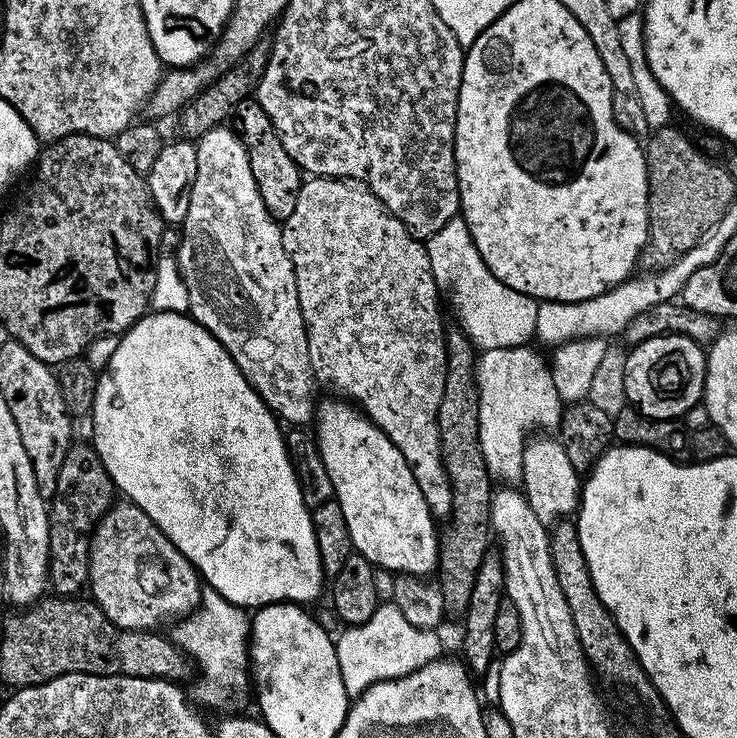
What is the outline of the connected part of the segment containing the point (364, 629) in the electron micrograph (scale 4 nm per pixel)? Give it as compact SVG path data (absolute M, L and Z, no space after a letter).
M394 602L381 603L374 610L374 614L366 622L345 627L344 633L335 637L335 646L338 658L338 670L341 671L342 682L345 683L345 690L349 697L361 696L372 684L377 684L383 680L397 680L411 672L417 672L422 666L426 666L430 660L441 659L440 652L440 632L419 628L412 625L403 616L402 610Z

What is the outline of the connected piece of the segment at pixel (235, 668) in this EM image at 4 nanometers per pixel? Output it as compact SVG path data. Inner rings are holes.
M217 594L209 595L203 597L200 607L191 616L171 625L170 639L194 661L195 667L197 664L201 668L195 703L205 704L208 708L224 708L250 684L250 620L248 616L240 616L236 624L228 624L234 612L233 605Z

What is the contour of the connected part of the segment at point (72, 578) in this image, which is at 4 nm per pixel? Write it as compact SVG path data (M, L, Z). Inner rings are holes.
M73 443L62 458L62 470L58 474L56 490L59 498L53 499L48 513L50 530L50 554L48 555L48 578L53 593L75 597L85 591L88 583L88 546L90 543L90 523L79 516L64 500L81 500L88 512L103 514L113 507L113 482L102 459L91 443Z

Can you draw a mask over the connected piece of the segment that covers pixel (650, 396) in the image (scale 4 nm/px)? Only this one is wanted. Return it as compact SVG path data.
M655 336L635 345L625 362L625 398L643 416L676 420L701 403L704 394L706 352L685 336Z

